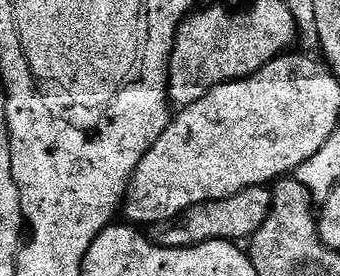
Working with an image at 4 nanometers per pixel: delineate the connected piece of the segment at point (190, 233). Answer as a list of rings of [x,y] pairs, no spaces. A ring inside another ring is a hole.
[[[255,185],[238,191],[238,195],[230,195],[226,199],[214,199],[206,203],[198,203],[187,209],[181,217],[159,221],[151,226],[150,240],[163,249],[188,249],[192,245],[201,245],[211,241],[247,242],[262,223],[266,223],[266,215],[272,210],[272,189],[268,185]]]

